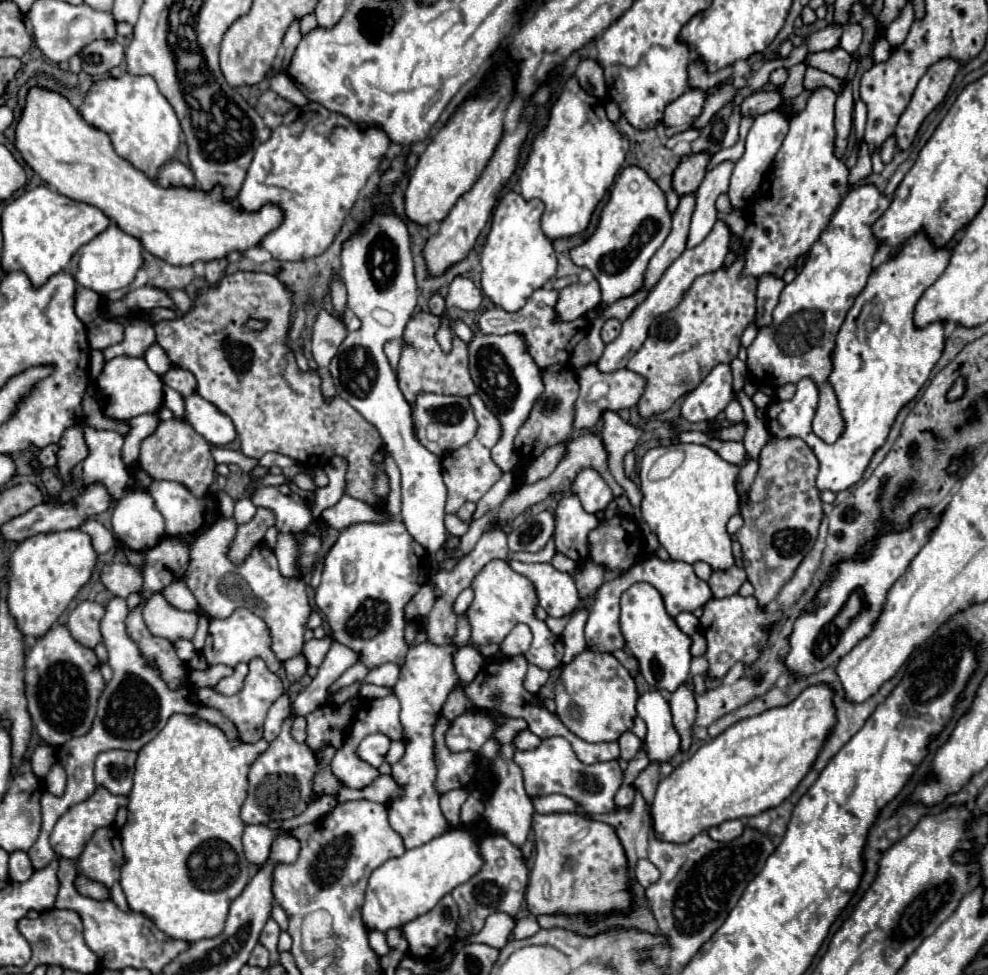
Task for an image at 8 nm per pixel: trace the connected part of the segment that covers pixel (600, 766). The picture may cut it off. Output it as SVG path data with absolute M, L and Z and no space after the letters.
M564 737L544 739L544 743L532 751L516 751L514 761L522 769L524 787L530 797L560 793L560 795L576 799L580 803L578 813L588 813L588 815L610 813L614 809L614 795L624 779L624 773L618 761L592 763L592 765L578 761L578 757L572 751L572 745Z

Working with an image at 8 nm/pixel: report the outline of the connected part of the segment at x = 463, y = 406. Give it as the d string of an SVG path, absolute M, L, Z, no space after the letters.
M420 393L416 405L412 409L412 421L418 429L418 441L424 441L428 449L436 455L446 451L454 451L466 445L476 435L476 419L468 397L452 397L452 395L436 395L436 393Z

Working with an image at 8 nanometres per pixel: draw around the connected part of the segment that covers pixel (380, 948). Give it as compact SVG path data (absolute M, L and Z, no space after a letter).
M370 931L370 947L376 951L378 957L384 957L386 953L390 953L386 935L382 931Z

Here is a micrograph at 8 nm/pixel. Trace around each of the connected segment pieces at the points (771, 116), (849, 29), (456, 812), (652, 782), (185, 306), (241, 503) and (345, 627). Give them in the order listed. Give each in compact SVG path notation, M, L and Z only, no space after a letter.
M778 109L766 111L766 113L756 117L756 121L754 121L754 125L752 125L748 137L746 137L746 151L736 161L736 167L734 167L734 173L732 173L732 179L730 179L728 197L730 197L732 209L742 209L754 199L756 191L760 189L760 185L764 183L764 179L770 173L772 161L774 161L786 133L788 133L788 125L790 125L790 117L784 111L778 111Z
M850 23L844 27L844 33L840 37L840 47L846 49L848 53L856 53L856 49L862 43L862 25L860 23Z
M452 789L450 793L440 795L440 809L452 827L460 825L460 807L466 801L466 797L468 793L464 789Z
M650 761L648 767L642 773L638 773L638 777L634 779L634 787L636 791L642 793L648 807L652 807L652 799L658 783L660 783L660 765L656 761Z
M170 289L170 291L166 291L166 293L168 293L168 297L174 301L174 305L176 305L182 313L186 313L186 311L190 309L192 301L190 301L190 297L186 295L186 291L180 291L180 289Z
M242 497L234 505L234 521L236 523L248 523L256 513L256 505L250 501L250 497Z
M402 521L354 523L346 527L324 559L322 581L316 589L316 607L326 617L332 637L354 649L368 669L384 663L402 665L408 643L404 639L404 607L430 577L428 553L416 545Z

